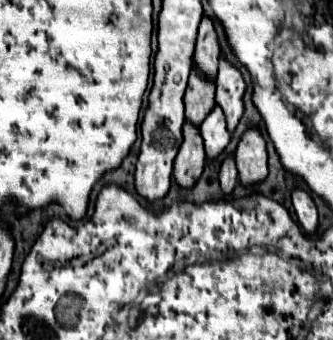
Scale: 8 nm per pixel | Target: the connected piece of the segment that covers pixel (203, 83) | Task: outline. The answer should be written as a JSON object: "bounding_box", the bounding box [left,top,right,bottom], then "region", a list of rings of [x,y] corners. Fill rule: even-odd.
{"bounding_box":[184,66,216,124],"region":[[[192,66],[188,88],[184,94],[186,118],[190,122],[202,124],[202,120],[214,108],[214,90],[216,90],[216,82],[214,80],[208,82],[208,78],[200,78],[200,74],[196,74],[196,66]]]}

